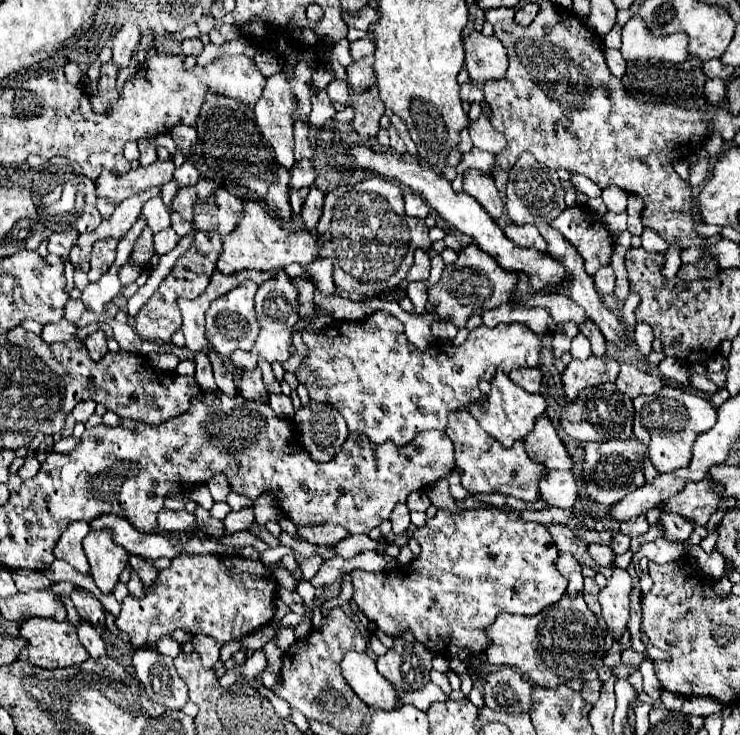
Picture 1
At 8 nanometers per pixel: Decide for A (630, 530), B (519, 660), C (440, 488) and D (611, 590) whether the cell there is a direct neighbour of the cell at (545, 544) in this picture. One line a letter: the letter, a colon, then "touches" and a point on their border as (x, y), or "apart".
A: apart
B: touches (515, 613)
C: touches (453, 512)
D: apart

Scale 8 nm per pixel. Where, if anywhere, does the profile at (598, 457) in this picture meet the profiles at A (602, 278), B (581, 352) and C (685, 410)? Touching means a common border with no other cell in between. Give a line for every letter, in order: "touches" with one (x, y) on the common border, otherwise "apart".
A: apart
B: apart
C: touches (643, 443)

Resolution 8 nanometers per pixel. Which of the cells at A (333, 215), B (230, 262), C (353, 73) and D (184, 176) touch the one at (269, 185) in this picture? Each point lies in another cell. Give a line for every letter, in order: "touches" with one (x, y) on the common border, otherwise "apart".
A: apart
B: touches (266, 207)
C: apart
D: touches (195, 165)

